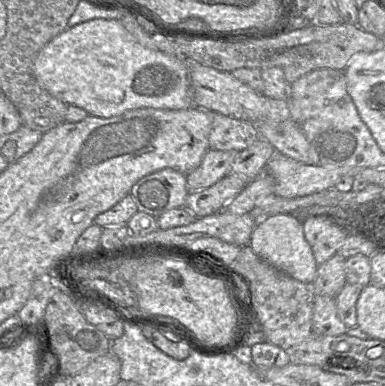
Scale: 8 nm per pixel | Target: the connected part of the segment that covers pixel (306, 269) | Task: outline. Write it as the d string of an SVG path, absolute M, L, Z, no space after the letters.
M275 214L261 218L256 222L249 246L256 255L283 273L302 283L313 283L319 265L305 239L302 220L296 215Z

